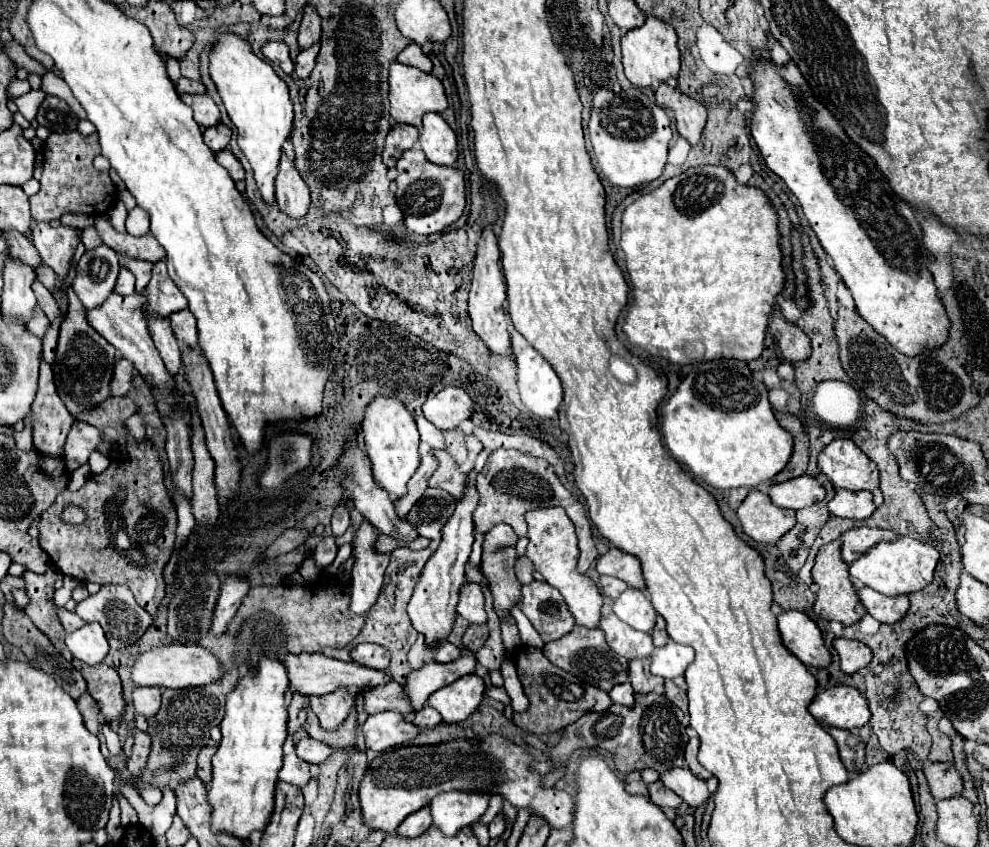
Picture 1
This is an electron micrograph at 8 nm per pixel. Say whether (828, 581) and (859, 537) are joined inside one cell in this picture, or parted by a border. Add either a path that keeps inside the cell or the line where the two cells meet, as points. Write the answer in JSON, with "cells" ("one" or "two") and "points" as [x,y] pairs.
{"cells":"two","points":[[840,539],[842,542],[841,550],[843,560],[845,562],[848,562],[850,565]]}

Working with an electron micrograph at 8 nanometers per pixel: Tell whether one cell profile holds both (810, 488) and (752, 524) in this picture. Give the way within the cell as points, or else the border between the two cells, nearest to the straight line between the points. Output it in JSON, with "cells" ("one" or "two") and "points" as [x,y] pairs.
{"cells":"two","points":[[765,489],[766,493],[769,495],[769,498],[771,498],[771,500],[777,506],[780,506],[781,508],[793,509],[796,511]]}

